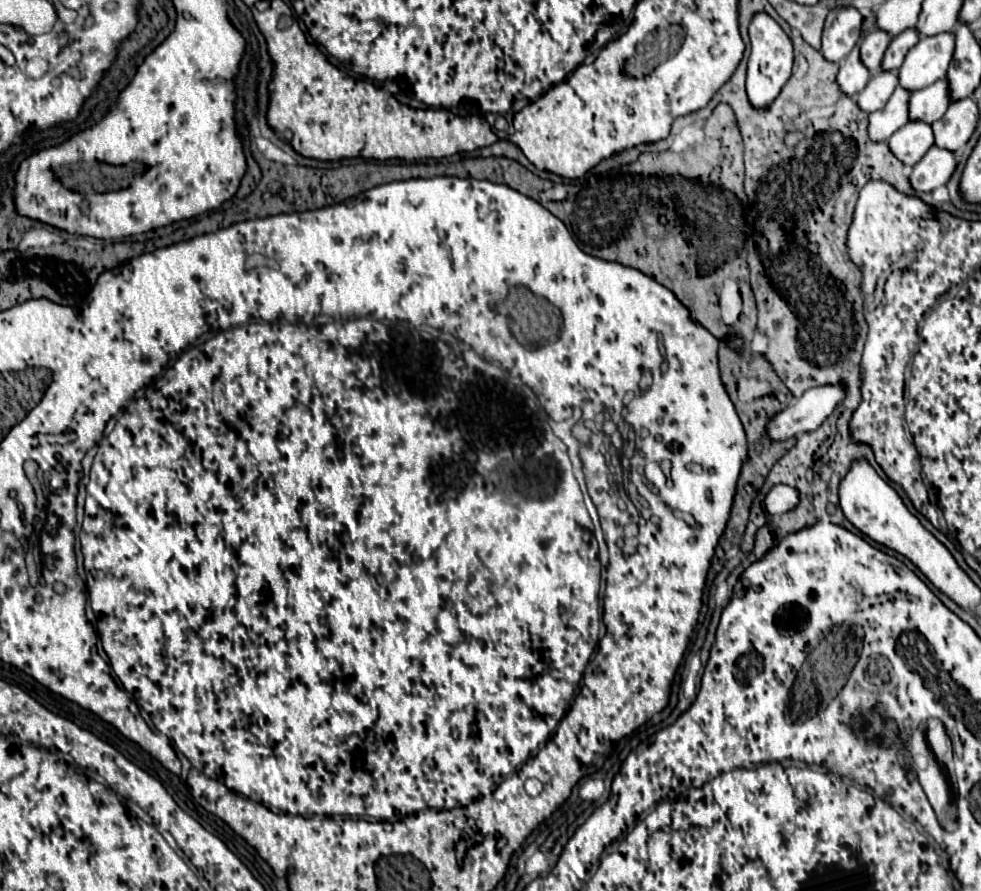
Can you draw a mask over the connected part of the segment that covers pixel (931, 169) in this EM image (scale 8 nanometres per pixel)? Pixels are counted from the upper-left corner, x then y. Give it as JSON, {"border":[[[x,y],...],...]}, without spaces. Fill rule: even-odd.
{"border":[[[934,145],[920,159],[920,163],[914,165],[910,173],[910,185],[914,191],[934,191],[936,187],[946,185],[954,169],[956,169],[954,153]]]}

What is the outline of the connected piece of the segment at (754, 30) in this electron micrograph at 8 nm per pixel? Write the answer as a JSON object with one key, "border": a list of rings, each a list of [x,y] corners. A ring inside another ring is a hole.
{"border":[[[758,13],[754,15],[750,27],[748,27],[748,35],[750,35],[750,59],[748,59],[748,77],[746,77],[746,95],[748,95],[748,103],[756,109],[768,109],[772,105],[772,101],[778,97],[780,89],[784,87],[784,83],[790,79],[790,71],[792,71],[792,41],[790,37],[782,31],[782,27],[766,13]]]}

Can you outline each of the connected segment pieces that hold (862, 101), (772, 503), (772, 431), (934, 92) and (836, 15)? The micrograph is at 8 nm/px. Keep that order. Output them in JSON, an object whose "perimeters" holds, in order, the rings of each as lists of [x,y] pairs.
{"perimeters":[[[[878,71],[872,75],[864,91],[856,97],[856,105],[864,113],[874,113],[878,109],[884,109],[892,91],[898,85],[898,73],[896,71]]],[[[774,485],[764,499],[764,507],[770,515],[782,515],[794,509],[796,505],[798,505],[798,491],[788,485]]],[[[824,385],[808,389],[800,399],[790,403],[784,411],[776,413],[768,421],[766,433],[772,441],[786,441],[800,433],[816,431],[842,399],[842,385]]],[[[946,79],[936,81],[920,91],[914,91],[908,101],[908,117],[910,121],[924,121],[924,123],[934,123],[938,121],[950,105],[948,97],[948,83]]],[[[836,7],[828,13],[822,35],[822,55],[828,61],[838,63],[846,57],[862,37],[864,17],[856,7]]]]}

